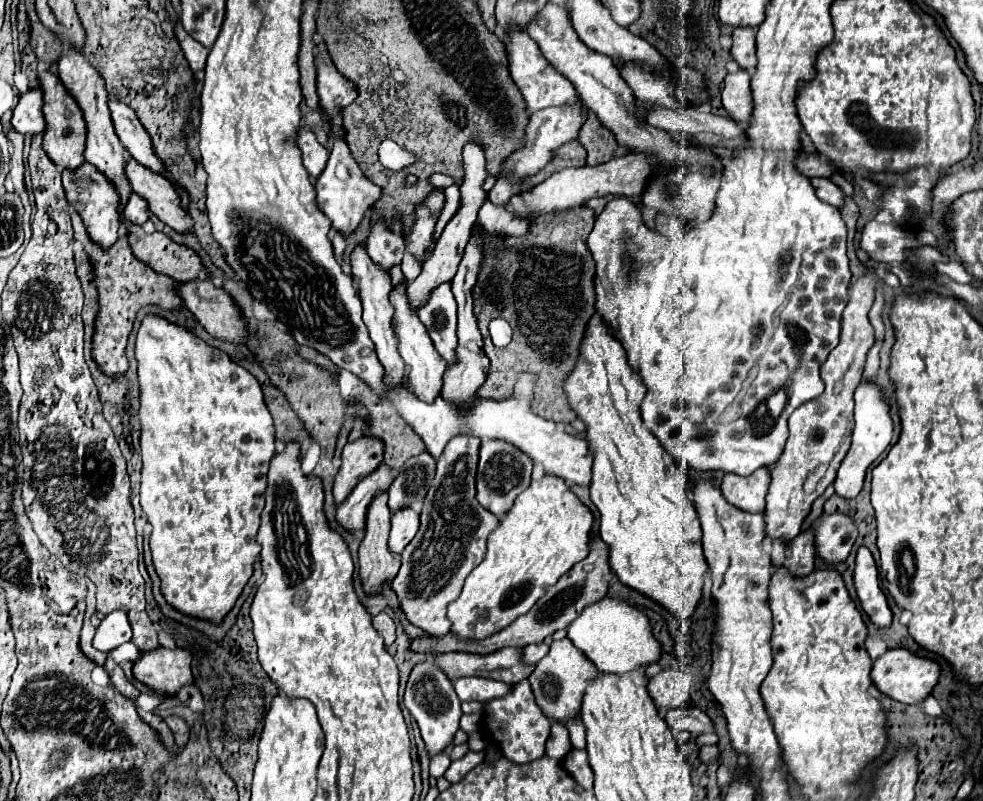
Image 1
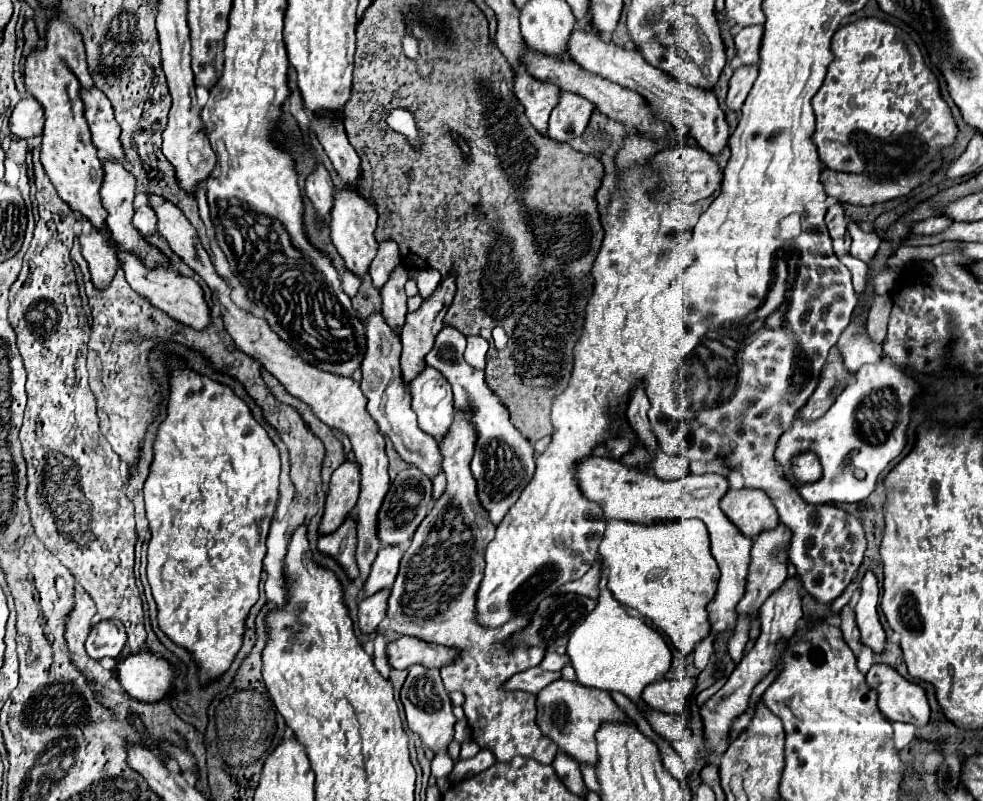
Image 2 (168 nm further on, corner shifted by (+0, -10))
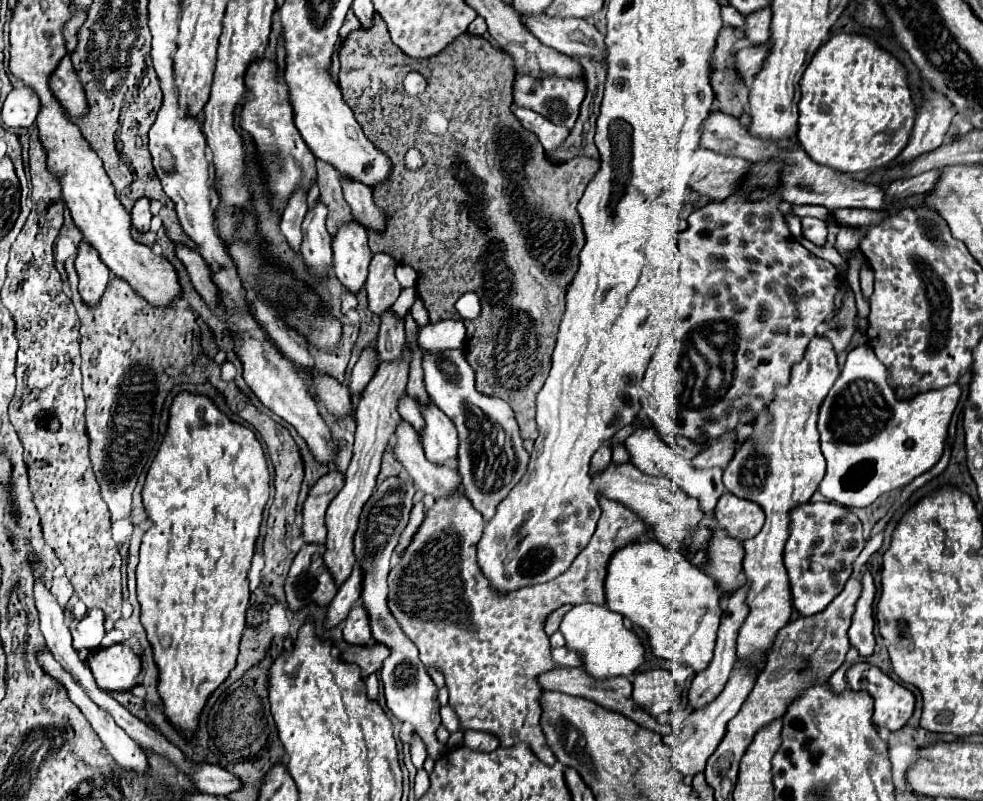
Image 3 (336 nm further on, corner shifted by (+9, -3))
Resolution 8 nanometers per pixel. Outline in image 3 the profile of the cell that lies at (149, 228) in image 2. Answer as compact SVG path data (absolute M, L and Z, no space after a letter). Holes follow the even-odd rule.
M139 199L135 205L133 205L133 211L131 211L131 223L137 231L145 233L149 231L149 223L151 223L151 211L149 211L149 199Z

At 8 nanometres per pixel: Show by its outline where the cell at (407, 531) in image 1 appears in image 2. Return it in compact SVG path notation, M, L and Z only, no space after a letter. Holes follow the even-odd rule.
M380 550L372 564L372 572L360 590L360 598L368 598L368 596L392 586L396 574L398 574L400 558L402 558L402 550Z

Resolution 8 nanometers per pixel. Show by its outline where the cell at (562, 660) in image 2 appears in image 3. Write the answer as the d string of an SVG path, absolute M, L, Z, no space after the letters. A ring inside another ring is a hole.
M567 647L553 649L553 651L551 651L551 659L553 659L553 663L559 665L559 667L579 667L579 665L581 665L577 653L575 653L575 651L569 651Z

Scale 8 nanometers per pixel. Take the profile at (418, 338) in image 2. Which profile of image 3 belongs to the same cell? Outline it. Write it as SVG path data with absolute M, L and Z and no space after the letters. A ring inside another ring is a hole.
M405 343L403 347L403 359L395 359L395 363L381 363L375 377L367 385L367 389L361 395L361 401L357 405L355 413L355 449L353 449L353 459L349 463L349 469L345 471L345 487L337 493L337 497L331 501L327 509L327 551L325 551L325 565L335 577L335 583L341 585L353 565L355 565L355 555L351 551L351 539L355 537L355 527L359 527L359 515L365 505L365 501L371 497L375 489L375 479L379 473L381 465L381 455L395 431L395 425L399 423L399 399L407 395L407 379L409 379L409 363L411 363L413 351Z

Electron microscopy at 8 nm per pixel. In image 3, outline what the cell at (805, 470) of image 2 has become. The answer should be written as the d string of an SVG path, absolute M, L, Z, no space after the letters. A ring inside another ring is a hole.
M817 335L807 347L803 361L793 365L789 385L777 387L775 401L755 419L751 435L735 451L735 457L723 471L725 489L737 497L759 503L767 515L763 529L753 539L745 541L743 571L746 581L751 581L747 595L751 611L737 639L737 657L741 659L765 657L773 647L777 631L789 623L791 587L783 567L783 545L789 537L787 513L795 505L809 501L825 475L825 459L819 449L817 413L837 377L837 355L831 343L823 335Z

